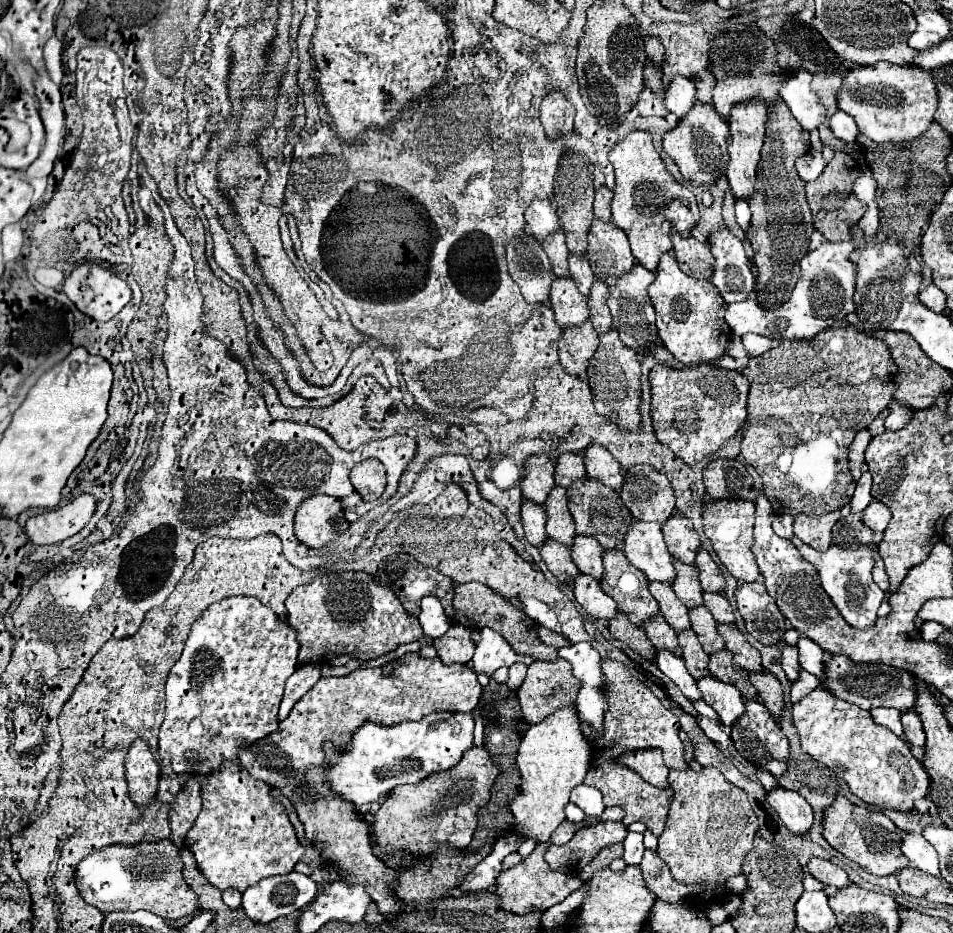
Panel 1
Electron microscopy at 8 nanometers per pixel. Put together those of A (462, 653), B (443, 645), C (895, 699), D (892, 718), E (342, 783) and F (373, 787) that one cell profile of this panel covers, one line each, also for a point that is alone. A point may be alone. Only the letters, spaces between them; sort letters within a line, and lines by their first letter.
A B
C
D
E F

